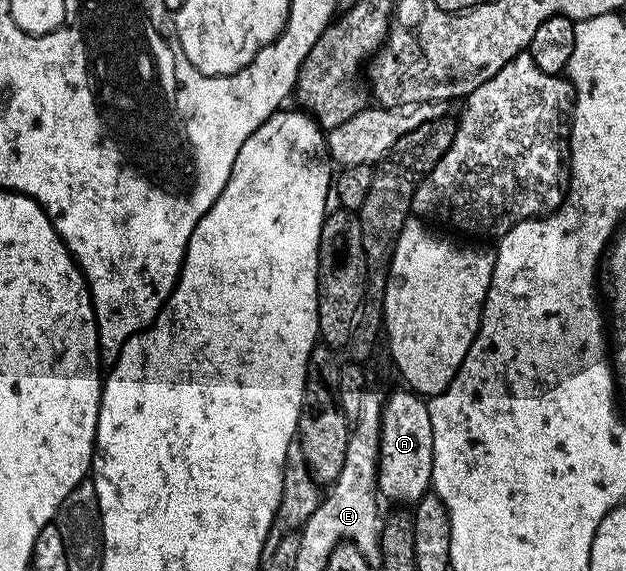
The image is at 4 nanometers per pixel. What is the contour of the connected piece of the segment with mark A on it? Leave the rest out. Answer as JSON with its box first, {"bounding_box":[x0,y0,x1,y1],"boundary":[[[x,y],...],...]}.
{"bounding_box":[377,388,433,506],"boundary":[[[410,388],[395,389],[383,401],[383,410],[379,418],[379,475],[377,489],[391,501],[404,501],[404,506],[414,506],[416,501],[428,496],[433,475],[433,423],[429,423],[429,407],[420,394]]]}

